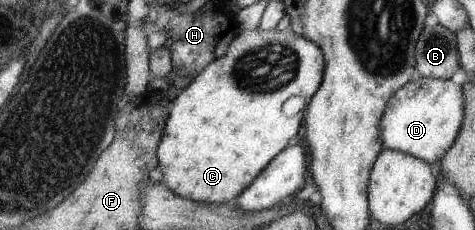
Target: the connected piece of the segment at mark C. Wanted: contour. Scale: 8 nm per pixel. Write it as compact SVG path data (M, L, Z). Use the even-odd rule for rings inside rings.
M258 27L255 30L241 30L234 40L229 45L229 48L224 56L213 60L206 68L203 68L199 73L193 75L191 83L183 88L182 92L169 104L169 113L165 122L163 135L160 144L157 146L157 157L159 160L160 170L163 172L162 183L164 183L172 192L184 198L203 202L224 204L234 202L252 181L266 168L267 164L279 153L284 150L288 144L295 140L296 135L300 132L302 119L305 117L305 110L310 102L310 99L316 94L323 77L325 67L325 58L317 44L311 40L306 40L303 36L298 36L291 28L283 31L272 29L262 30ZM290 98L300 98L302 100L302 108L294 114L287 116L282 111L282 104Z

